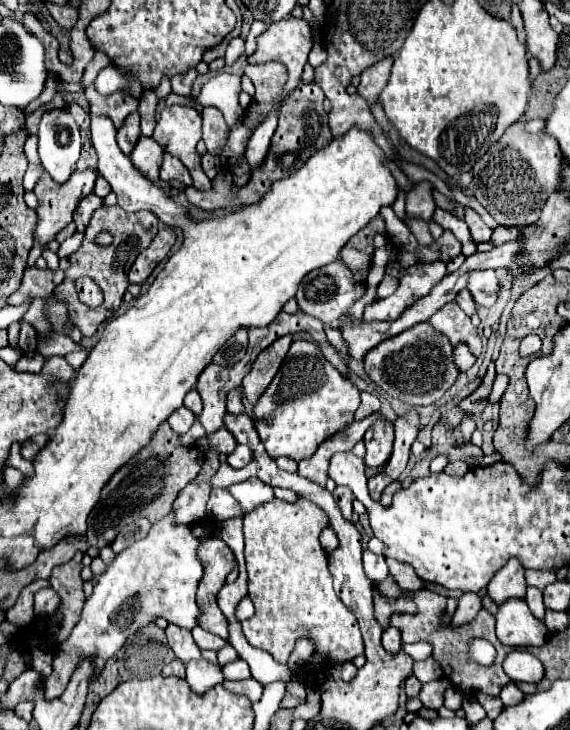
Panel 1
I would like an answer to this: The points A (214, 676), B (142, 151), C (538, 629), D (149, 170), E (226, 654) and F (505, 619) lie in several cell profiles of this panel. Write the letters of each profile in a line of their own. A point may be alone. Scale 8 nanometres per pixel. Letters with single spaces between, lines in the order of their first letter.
A
B D
C F
E

